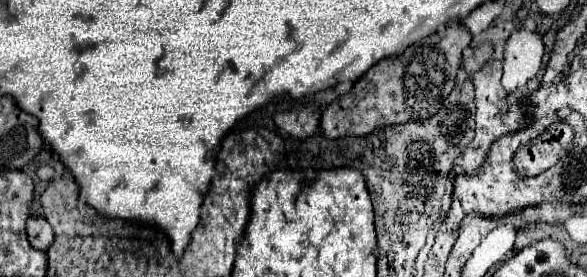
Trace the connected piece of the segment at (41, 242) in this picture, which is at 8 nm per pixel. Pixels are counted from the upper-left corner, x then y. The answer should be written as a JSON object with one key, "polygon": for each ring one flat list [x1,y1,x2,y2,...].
{"polygon":[[31,217,27,221,27,235,29,243,39,251,47,251,49,245,53,243,53,229,41,217]]}

